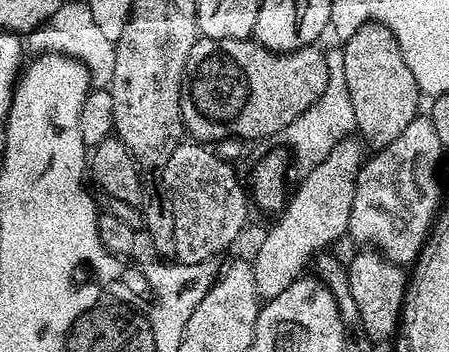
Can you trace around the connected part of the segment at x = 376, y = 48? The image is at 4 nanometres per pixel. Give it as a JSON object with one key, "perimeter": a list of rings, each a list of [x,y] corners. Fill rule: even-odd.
{"perimeter":[[[364,23],[352,37],[344,40],[343,60],[344,76],[347,79],[347,88],[355,113],[356,134],[369,149],[380,149],[391,145],[403,133],[403,129],[407,129],[407,125],[411,125],[411,121],[417,118],[423,102],[421,90],[415,81],[415,73],[407,69],[407,61],[403,61],[403,53],[391,29],[387,29],[382,23]]]}

